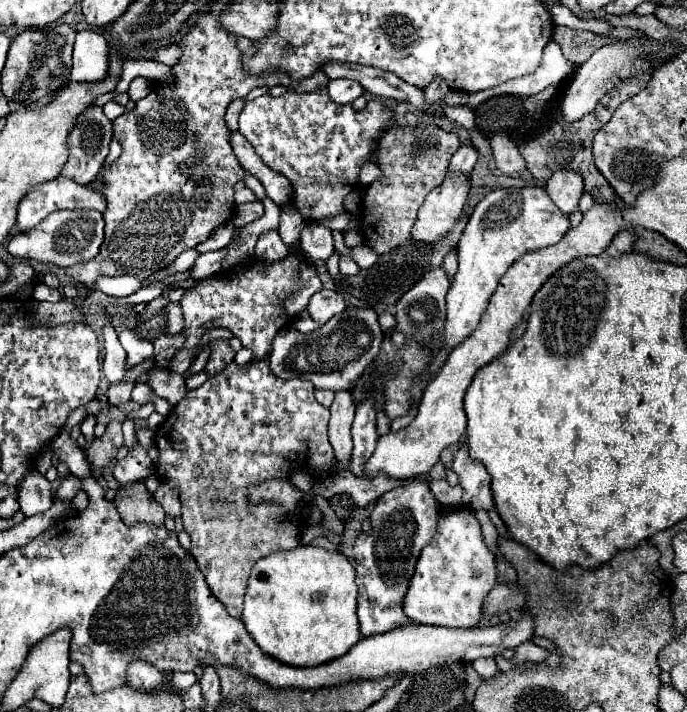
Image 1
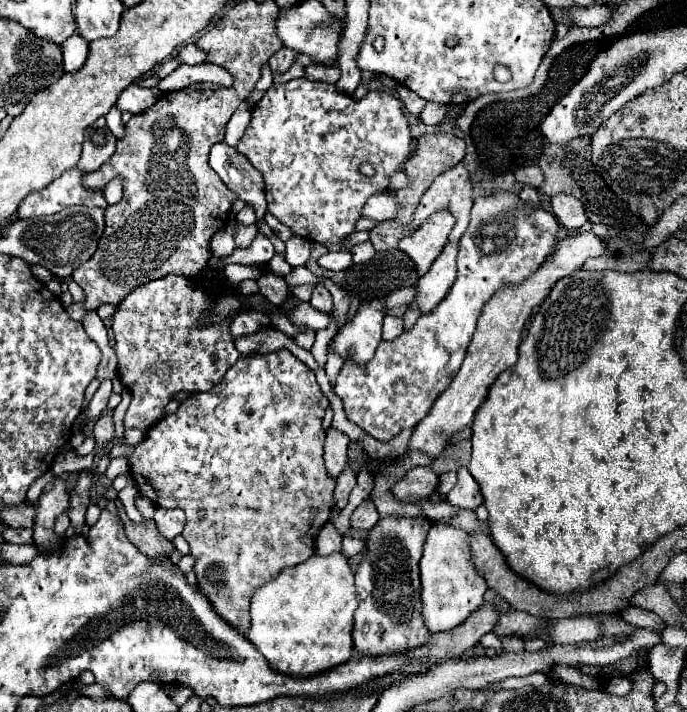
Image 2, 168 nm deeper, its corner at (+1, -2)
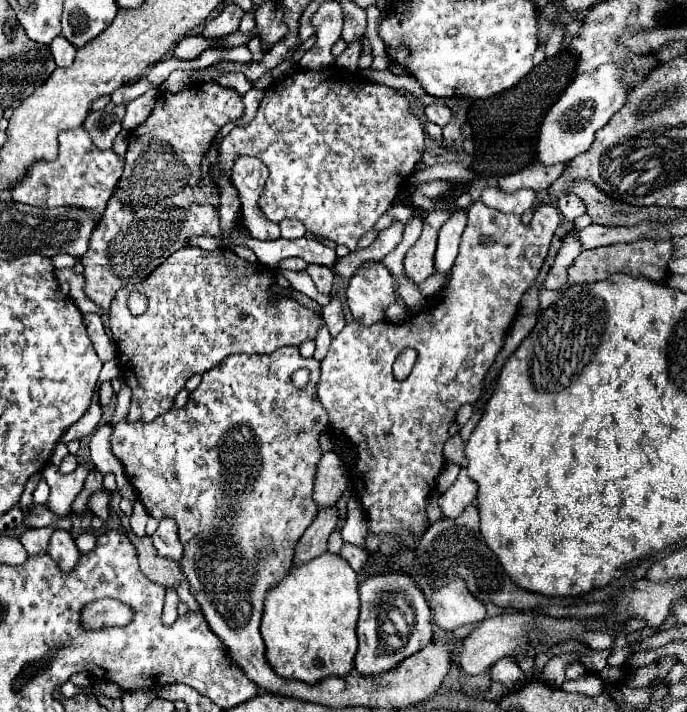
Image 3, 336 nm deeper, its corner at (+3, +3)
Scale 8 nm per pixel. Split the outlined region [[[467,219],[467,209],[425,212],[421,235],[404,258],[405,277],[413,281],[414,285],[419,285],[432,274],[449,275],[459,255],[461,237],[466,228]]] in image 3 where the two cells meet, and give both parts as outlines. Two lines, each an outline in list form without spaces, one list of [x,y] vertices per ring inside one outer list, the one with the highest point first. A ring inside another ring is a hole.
[[[452,209],[452,213],[438,234],[435,254],[435,271],[449,275],[455,259],[459,255],[462,234],[468,219],[467,209]]]
[[[428,211],[424,214],[423,228],[417,242],[404,258],[404,274],[414,285],[435,274],[435,254],[438,234],[452,211]]]

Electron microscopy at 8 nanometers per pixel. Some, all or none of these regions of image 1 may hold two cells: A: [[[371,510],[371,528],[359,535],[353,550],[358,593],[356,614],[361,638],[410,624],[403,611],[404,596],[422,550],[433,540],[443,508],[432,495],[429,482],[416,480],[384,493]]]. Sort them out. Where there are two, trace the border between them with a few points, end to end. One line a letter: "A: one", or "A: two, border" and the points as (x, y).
A: one

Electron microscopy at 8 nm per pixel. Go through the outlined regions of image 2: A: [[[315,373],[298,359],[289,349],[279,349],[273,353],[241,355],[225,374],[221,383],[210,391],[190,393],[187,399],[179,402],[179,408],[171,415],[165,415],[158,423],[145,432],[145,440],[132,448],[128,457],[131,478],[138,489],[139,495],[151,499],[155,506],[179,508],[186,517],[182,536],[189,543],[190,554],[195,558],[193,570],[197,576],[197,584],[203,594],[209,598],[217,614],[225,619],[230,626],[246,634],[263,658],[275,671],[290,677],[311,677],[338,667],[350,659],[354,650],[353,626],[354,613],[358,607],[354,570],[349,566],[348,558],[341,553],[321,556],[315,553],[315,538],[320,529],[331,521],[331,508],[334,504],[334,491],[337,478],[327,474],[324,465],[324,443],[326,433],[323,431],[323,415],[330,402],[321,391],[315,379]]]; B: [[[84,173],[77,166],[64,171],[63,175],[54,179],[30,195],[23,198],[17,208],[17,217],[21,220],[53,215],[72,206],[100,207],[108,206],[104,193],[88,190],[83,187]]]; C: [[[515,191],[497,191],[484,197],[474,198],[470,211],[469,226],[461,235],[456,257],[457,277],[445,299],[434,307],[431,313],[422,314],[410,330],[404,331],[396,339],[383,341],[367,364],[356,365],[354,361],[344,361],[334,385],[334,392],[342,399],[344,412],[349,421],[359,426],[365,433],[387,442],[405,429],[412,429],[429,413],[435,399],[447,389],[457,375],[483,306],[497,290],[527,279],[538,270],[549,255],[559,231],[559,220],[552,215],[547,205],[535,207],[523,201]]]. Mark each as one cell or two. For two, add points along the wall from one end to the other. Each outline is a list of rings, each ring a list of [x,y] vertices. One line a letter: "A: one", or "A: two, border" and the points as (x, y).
A: two, border (315, 553), (301, 562), (285, 566), (253, 592), (249, 599), (250, 620), (246, 633)
B: one
C: one

